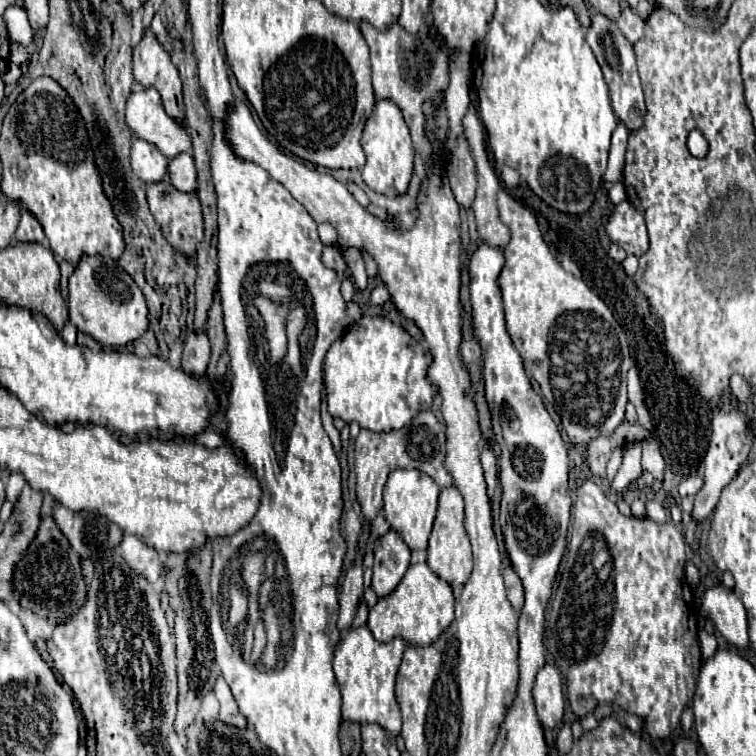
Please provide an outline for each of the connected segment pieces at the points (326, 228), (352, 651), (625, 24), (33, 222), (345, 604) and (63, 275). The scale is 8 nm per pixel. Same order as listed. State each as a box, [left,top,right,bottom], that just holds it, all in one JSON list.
[[318,224,338,246],[334,626,404,734],[616,8,644,44],[16,210,44,242],[338,566,364,630],[60,260,74,298]]

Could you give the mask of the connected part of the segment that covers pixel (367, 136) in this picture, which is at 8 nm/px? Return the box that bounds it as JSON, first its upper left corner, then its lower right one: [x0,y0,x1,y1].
[360,100,414,196]

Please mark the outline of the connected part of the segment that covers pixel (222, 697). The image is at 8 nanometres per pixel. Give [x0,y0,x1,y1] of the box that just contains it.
[214,676,246,730]

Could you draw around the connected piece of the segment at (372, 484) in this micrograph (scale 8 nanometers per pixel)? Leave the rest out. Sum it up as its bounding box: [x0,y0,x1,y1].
[356,410,452,522]

